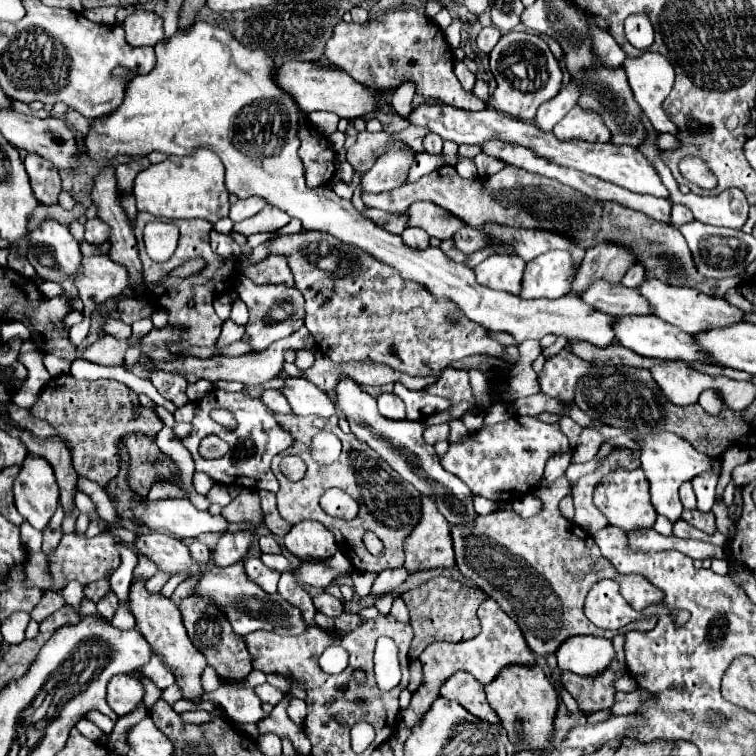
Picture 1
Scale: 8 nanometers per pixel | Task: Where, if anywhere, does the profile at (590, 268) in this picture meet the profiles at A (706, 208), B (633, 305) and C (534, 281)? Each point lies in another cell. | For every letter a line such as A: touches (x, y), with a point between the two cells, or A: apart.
A: apart
B: touches (597, 280)
C: touches (574, 277)

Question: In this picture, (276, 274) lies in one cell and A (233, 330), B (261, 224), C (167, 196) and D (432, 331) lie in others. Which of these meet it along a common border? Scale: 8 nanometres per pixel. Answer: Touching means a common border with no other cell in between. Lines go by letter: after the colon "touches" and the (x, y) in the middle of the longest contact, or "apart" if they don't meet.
A: apart
B: apart
C: apart
D: touches (288, 265)

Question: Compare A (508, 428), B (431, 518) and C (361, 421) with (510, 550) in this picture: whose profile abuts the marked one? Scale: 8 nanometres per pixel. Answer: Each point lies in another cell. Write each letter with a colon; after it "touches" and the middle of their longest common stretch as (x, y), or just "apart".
A: touches (535, 486)
B: touches (453, 547)
C: touches (466, 525)

